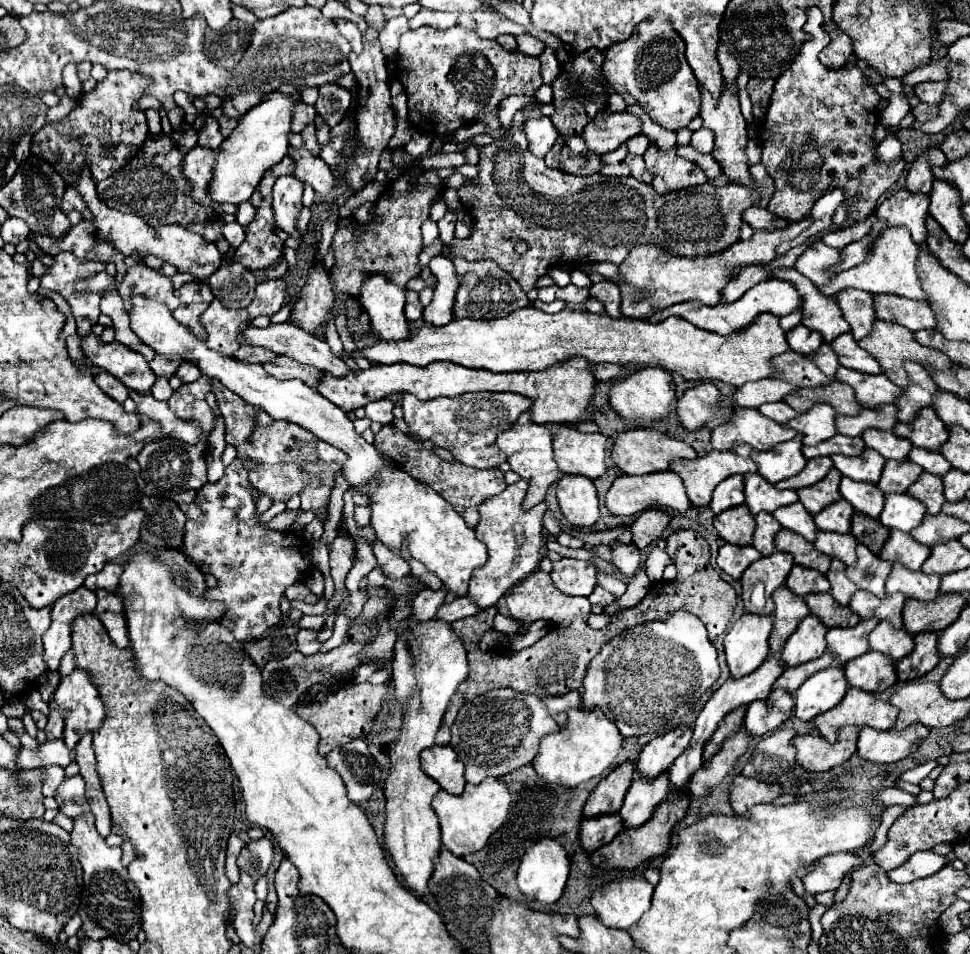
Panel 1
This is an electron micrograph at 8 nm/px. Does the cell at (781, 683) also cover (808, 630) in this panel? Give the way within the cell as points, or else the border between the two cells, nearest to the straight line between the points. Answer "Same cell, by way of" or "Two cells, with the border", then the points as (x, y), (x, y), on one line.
Two cells, with the border (784, 668), (798, 667), (803, 665), (803, 663), (818, 659), (826, 652)

